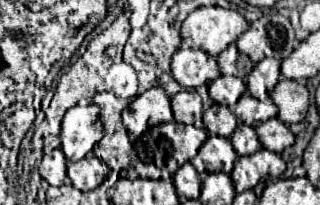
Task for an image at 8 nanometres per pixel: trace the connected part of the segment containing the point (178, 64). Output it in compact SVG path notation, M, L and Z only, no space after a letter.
M192 48L176 50L170 68L174 80L184 88L198 88L202 84L210 84L220 76L216 60L206 52Z

